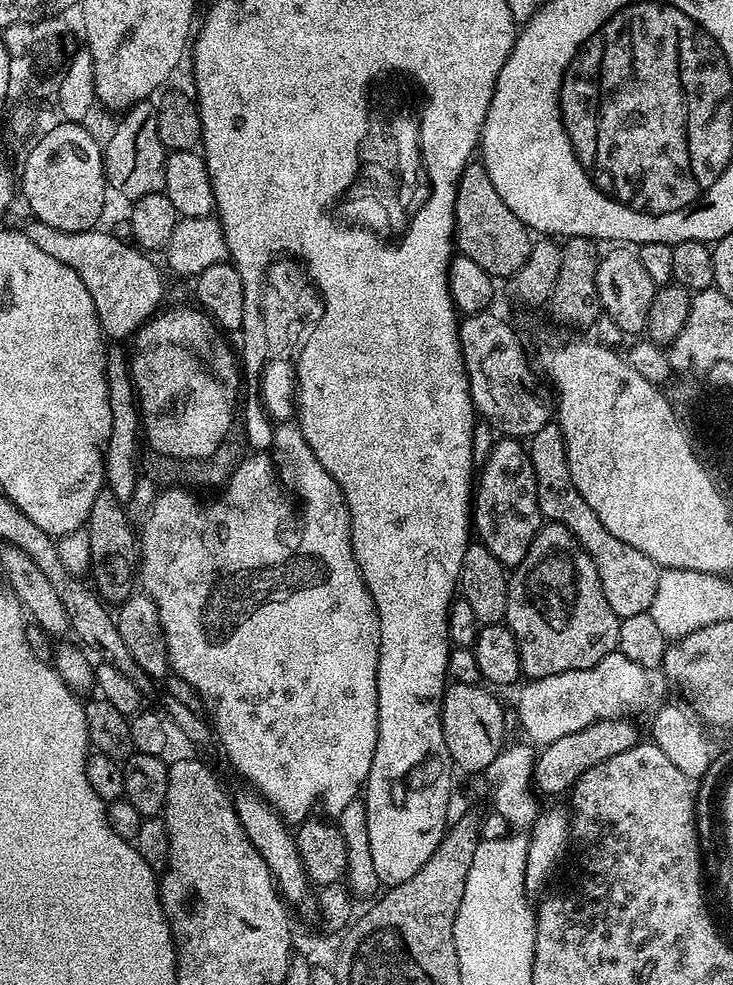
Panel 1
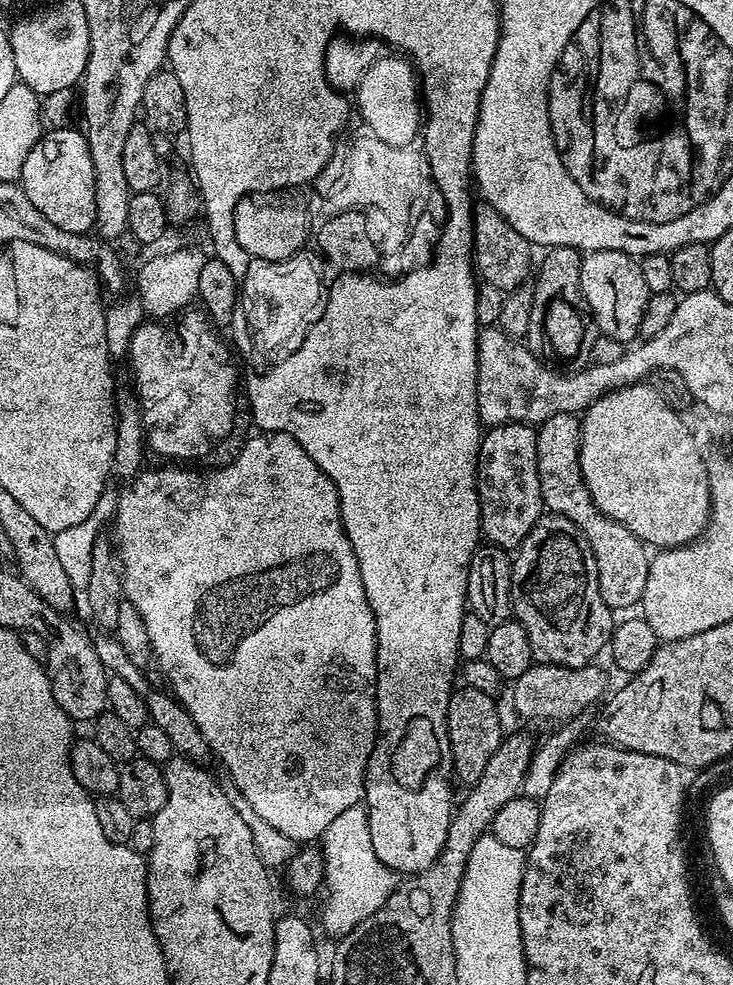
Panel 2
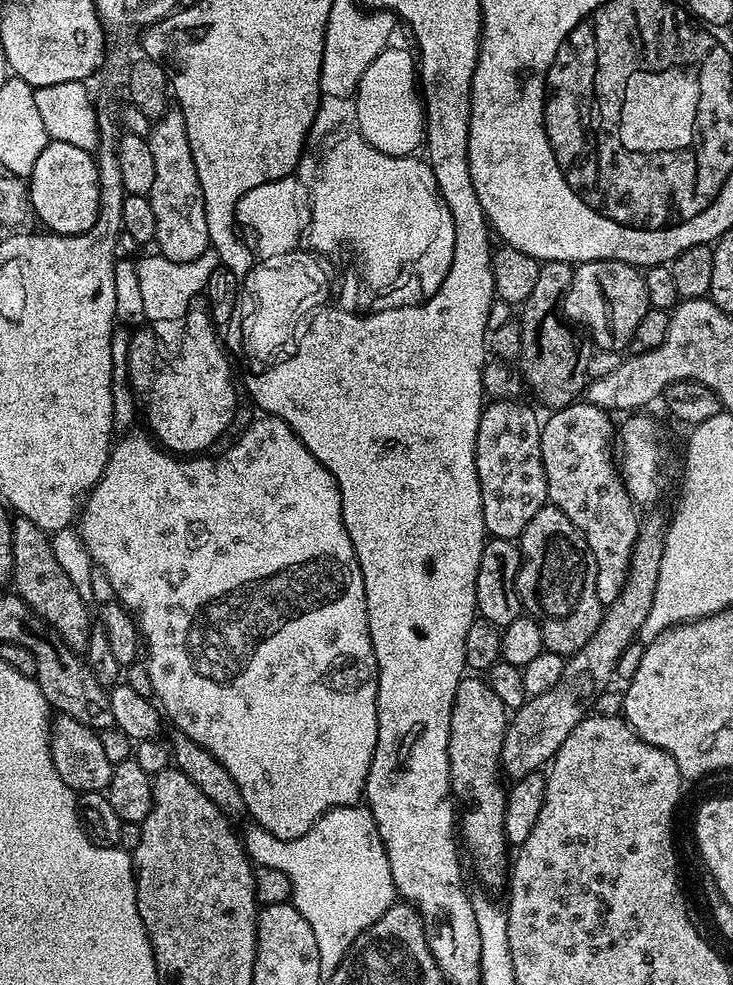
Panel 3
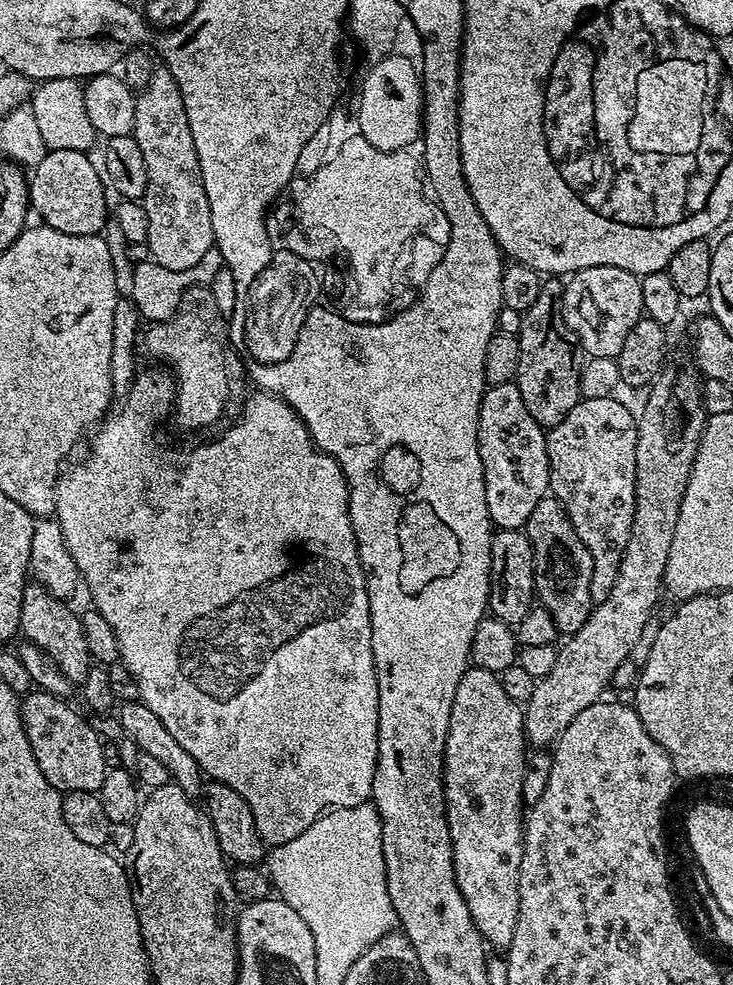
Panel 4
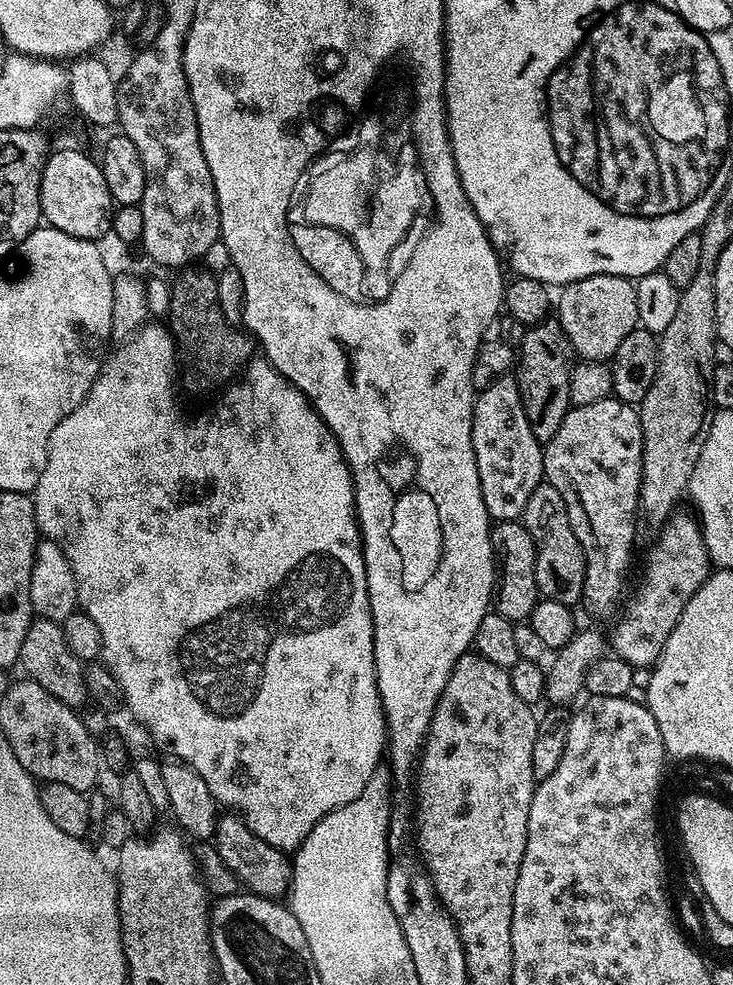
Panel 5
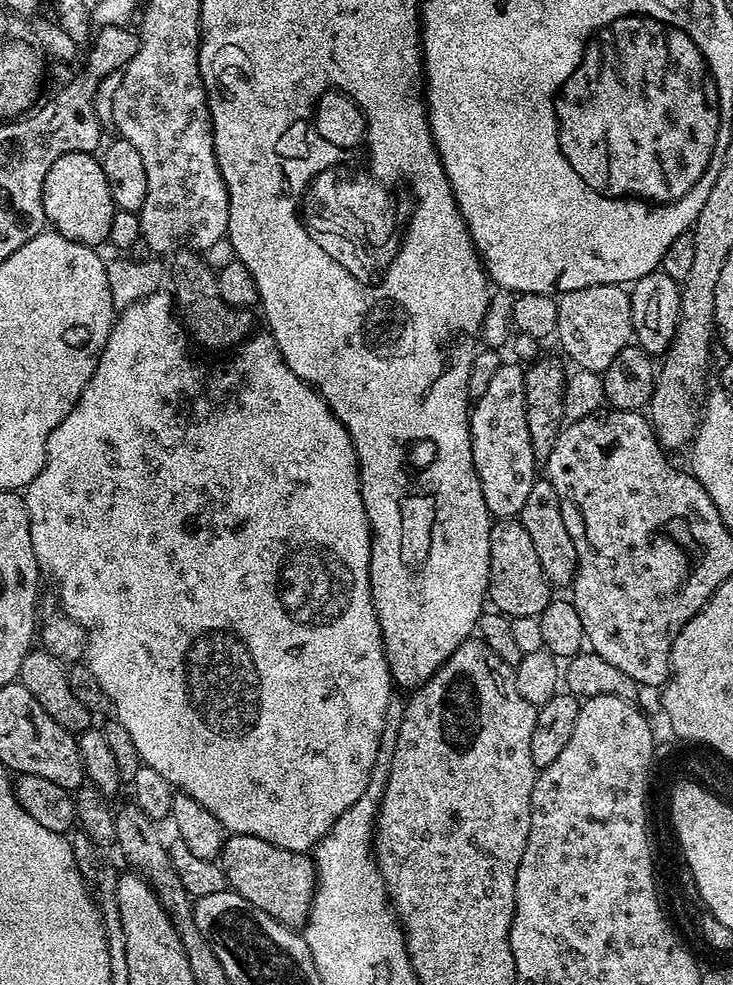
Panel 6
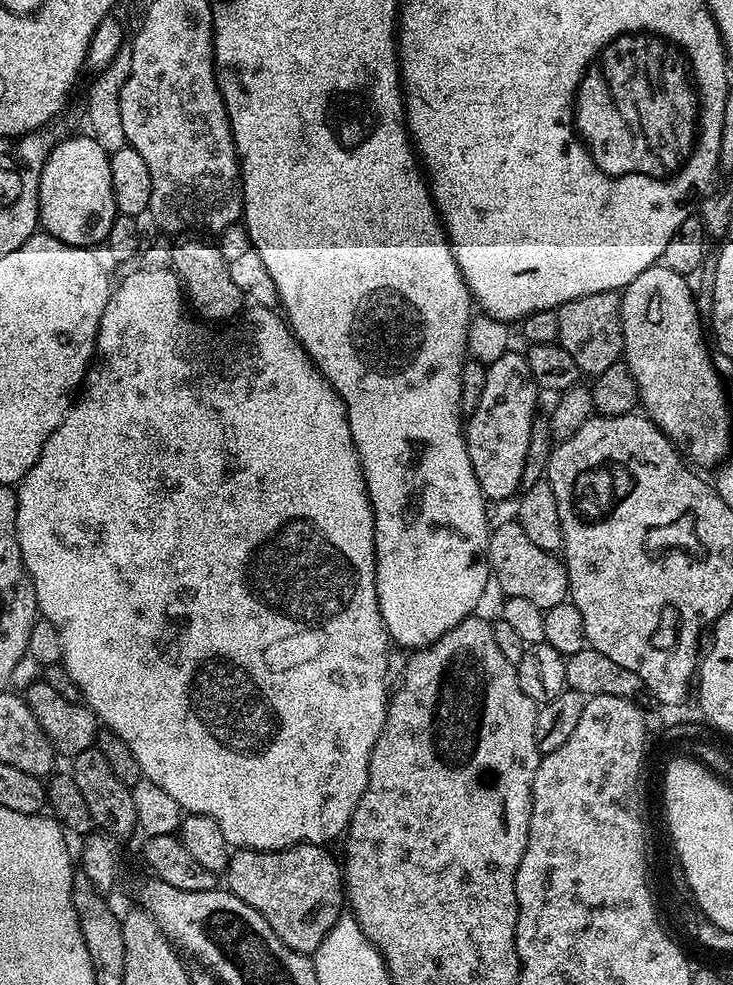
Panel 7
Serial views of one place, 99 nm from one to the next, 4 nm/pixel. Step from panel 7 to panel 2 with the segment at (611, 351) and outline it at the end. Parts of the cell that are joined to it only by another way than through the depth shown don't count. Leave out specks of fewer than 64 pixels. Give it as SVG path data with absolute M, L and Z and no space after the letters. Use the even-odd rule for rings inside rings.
M598 250L584 256L580 275L580 295L592 311L599 335L609 336L628 346L640 336L642 313L650 295L646 281L642 279L640 260L618 250Z

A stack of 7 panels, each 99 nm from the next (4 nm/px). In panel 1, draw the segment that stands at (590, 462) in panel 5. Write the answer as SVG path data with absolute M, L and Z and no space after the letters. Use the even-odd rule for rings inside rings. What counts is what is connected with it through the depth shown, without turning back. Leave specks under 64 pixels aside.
M549 422L538 430L538 434L530 437L526 444L528 457L534 466L534 482L538 490L538 506L541 517L553 524L564 524L574 534L574 538L590 554L594 566L598 570L598 578L602 586L602 594L618 617L630 614L642 614L651 609L654 602L654 590L658 590L658 578L661 569L646 554L634 550L626 542L614 538L602 522L598 522L598 514L586 506L582 494L574 486L568 473L568 463L564 457L564 439L559 424Z

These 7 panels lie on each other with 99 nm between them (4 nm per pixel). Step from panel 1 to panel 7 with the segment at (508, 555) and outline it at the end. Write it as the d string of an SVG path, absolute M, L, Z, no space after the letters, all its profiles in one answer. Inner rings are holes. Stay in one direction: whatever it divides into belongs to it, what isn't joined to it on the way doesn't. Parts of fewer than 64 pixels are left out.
M509 350L487 365L482 396L477 408L467 417L464 430L470 466L474 466L474 478L478 478L485 501L508 500L512 495L513 499L521 491L532 421L538 416L536 395L534 374L530 374L528 358L523 351Z

